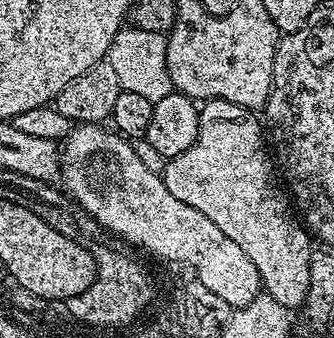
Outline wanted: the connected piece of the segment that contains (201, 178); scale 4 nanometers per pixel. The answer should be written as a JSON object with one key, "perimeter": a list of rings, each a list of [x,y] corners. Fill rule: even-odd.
{"perimeter":[[[208,99],[201,104],[198,112],[196,141],[187,151],[169,160],[161,176],[168,193],[172,193],[176,201],[184,201],[184,205],[200,209],[200,213],[204,213],[204,217],[208,217],[212,225],[219,227],[231,241],[240,245],[240,249],[244,249],[244,253],[248,253],[249,260],[260,273],[265,294],[273,297],[280,305],[297,309],[305,304],[308,297],[312,236],[296,214],[287,192],[274,184],[269,162],[271,163],[268,158],[268,143],[264,138],[264,127],[259,116],[246,107],[232,105],[232,101]]]}

